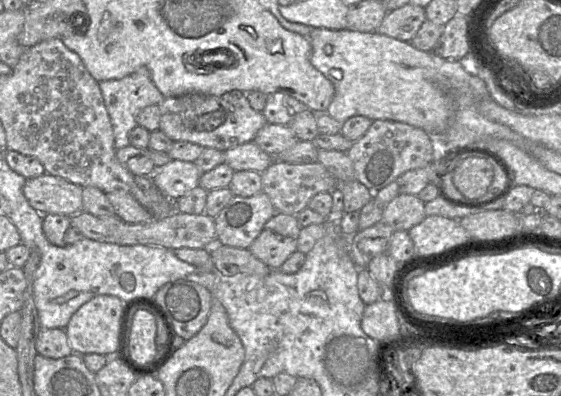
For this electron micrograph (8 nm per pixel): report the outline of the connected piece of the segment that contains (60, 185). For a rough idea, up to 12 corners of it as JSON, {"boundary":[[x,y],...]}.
{"boundary":[[44,173],[23,194],[41,214],[83,211],[82,188]]}

